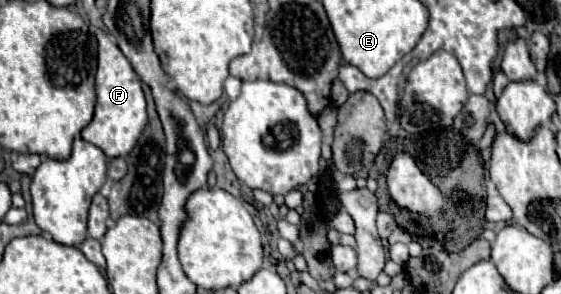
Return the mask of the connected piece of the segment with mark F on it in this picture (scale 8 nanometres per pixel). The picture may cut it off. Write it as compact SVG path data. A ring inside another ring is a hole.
M97 30L95 36L99 42L99 50L97 50L99 66L97 66L97 76L95 76L97 104L95 104L95 116L87 124L87 128L83 128L81 138L99 146L107 158L125 156L133 150L141 132L147 126L145 94L141 88L141 80L137 80L137 74L133 72L129 60L123 56L117 44L103 30Z

